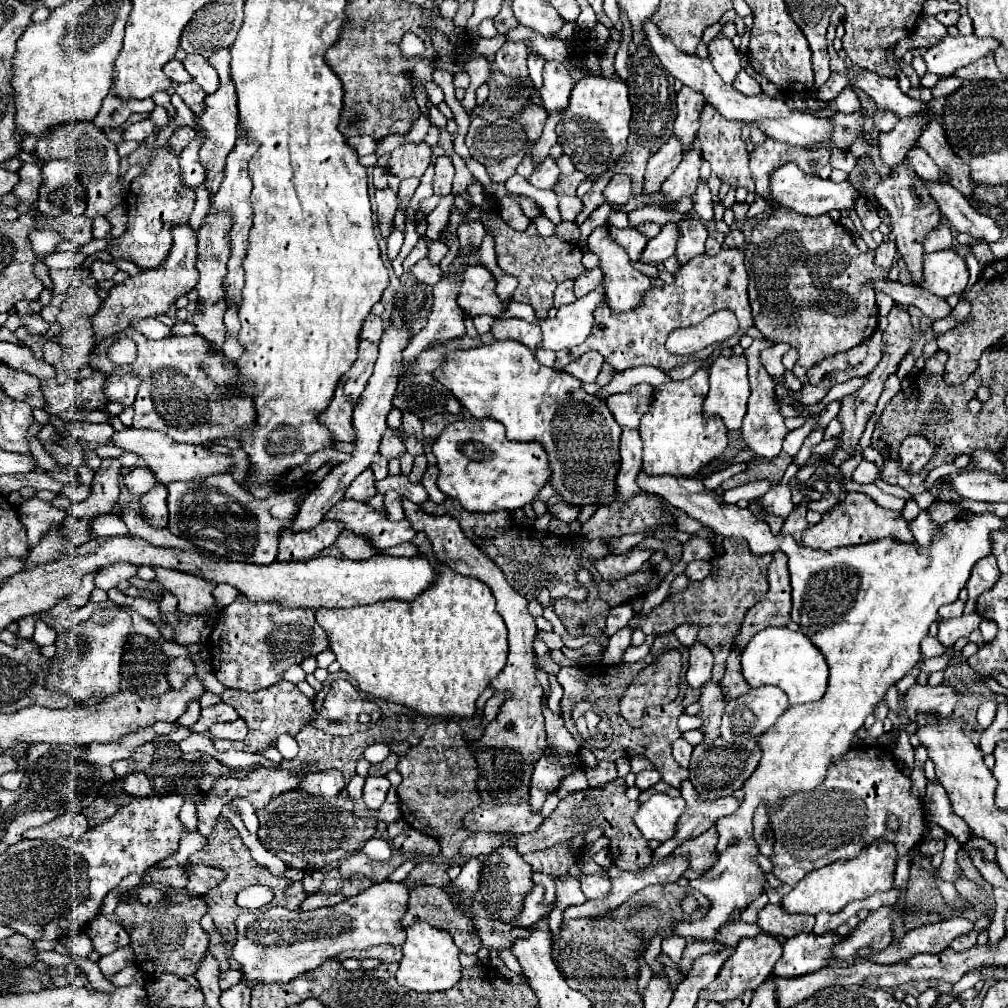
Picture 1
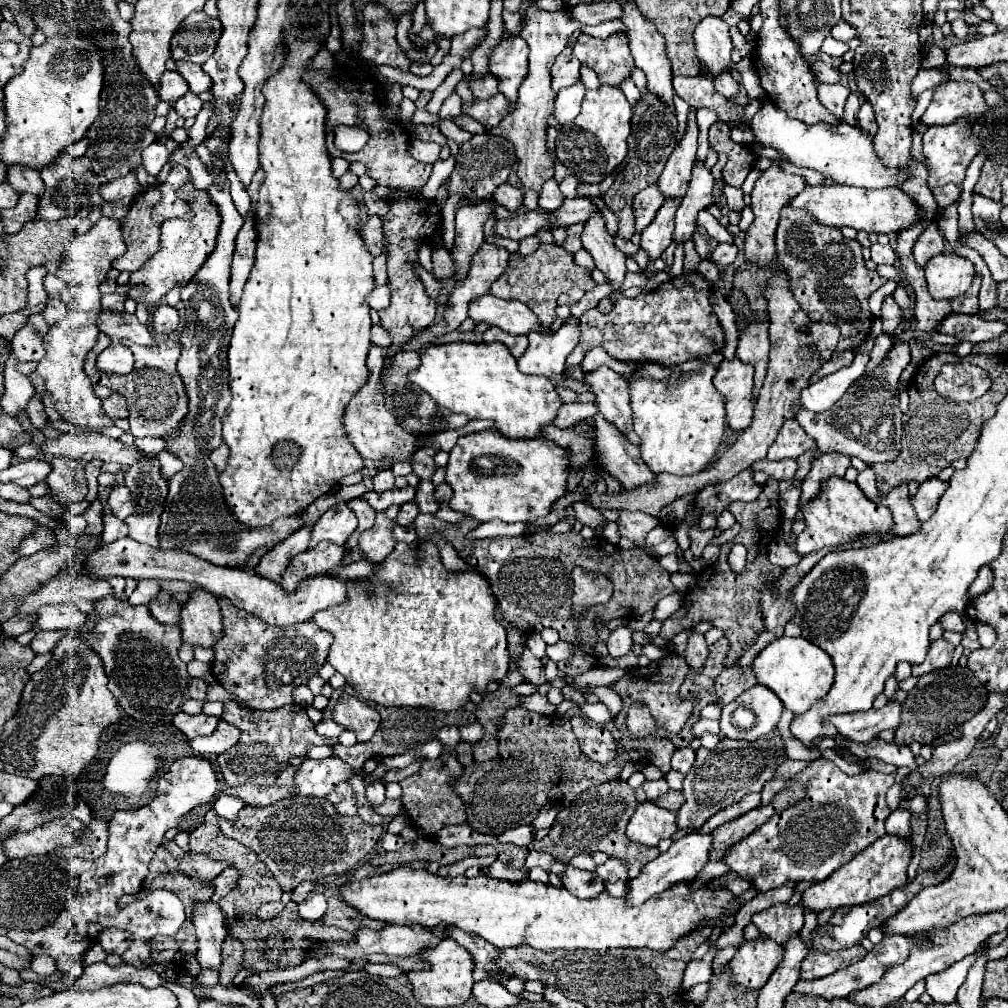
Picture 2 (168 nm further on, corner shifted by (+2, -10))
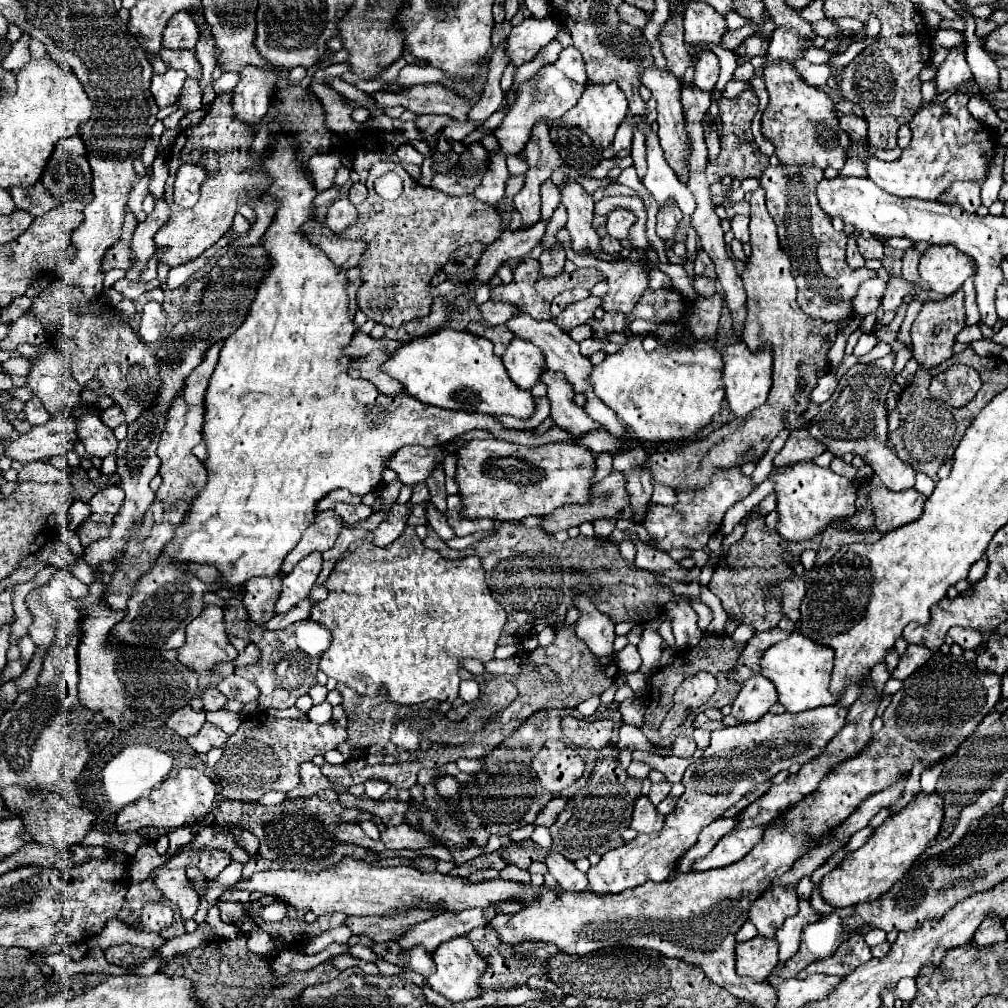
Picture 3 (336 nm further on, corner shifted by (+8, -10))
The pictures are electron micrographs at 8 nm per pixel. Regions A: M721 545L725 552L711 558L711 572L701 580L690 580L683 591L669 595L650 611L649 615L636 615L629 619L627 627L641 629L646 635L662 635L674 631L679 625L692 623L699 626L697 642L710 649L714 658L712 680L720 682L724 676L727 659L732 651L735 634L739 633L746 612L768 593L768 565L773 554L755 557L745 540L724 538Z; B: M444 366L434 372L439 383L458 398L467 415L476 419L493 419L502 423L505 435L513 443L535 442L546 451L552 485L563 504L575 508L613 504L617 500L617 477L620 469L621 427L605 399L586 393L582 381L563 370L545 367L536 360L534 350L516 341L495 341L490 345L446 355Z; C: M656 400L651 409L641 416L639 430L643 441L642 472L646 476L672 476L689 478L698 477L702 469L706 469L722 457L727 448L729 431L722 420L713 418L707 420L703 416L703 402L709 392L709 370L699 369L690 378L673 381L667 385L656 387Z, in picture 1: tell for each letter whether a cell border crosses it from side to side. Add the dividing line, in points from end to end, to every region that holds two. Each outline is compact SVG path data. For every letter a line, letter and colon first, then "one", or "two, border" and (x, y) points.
A: one
B: one
C: one

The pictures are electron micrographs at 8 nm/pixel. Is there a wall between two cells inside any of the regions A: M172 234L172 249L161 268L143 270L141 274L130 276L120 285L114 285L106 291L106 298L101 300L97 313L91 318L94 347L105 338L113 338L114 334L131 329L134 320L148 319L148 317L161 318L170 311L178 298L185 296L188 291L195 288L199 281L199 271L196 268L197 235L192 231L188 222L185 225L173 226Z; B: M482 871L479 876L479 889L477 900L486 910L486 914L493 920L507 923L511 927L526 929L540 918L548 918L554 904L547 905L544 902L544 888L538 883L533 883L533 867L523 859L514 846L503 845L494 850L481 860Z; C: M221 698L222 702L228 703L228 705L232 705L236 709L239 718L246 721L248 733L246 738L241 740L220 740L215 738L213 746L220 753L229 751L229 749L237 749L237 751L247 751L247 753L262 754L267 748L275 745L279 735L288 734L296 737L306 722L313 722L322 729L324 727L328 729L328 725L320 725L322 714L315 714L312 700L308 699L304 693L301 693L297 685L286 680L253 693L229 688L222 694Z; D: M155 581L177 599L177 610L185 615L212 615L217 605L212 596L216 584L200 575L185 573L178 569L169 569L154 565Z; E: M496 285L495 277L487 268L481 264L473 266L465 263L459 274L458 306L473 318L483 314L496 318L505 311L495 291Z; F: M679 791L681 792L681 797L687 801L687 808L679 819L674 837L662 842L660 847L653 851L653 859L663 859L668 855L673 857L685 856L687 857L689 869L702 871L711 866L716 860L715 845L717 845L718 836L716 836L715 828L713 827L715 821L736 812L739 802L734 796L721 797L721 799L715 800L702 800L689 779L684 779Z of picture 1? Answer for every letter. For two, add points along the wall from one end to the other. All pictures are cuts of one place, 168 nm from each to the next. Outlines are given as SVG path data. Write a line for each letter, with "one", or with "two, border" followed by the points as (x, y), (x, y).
A: one
B: two, border (535, 883), (523, 900), (521, 911), (516, 918), (518, 926)
C: one
D: one
E: one
F: two, border (712, 827), (698, 836), (684, 840), (671, 854)

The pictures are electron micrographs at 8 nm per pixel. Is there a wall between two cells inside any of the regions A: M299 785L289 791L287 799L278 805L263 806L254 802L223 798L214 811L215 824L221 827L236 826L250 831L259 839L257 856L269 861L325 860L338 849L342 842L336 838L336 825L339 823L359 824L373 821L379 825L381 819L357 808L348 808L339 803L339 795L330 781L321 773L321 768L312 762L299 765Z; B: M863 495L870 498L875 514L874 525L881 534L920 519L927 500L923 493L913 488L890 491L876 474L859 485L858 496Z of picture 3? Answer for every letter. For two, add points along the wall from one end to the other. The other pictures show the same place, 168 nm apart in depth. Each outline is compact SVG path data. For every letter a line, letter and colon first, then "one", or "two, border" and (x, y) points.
A: two, border (332, 788), (328, 787), (318, 790), (307, 796), (287, 798)
B: one

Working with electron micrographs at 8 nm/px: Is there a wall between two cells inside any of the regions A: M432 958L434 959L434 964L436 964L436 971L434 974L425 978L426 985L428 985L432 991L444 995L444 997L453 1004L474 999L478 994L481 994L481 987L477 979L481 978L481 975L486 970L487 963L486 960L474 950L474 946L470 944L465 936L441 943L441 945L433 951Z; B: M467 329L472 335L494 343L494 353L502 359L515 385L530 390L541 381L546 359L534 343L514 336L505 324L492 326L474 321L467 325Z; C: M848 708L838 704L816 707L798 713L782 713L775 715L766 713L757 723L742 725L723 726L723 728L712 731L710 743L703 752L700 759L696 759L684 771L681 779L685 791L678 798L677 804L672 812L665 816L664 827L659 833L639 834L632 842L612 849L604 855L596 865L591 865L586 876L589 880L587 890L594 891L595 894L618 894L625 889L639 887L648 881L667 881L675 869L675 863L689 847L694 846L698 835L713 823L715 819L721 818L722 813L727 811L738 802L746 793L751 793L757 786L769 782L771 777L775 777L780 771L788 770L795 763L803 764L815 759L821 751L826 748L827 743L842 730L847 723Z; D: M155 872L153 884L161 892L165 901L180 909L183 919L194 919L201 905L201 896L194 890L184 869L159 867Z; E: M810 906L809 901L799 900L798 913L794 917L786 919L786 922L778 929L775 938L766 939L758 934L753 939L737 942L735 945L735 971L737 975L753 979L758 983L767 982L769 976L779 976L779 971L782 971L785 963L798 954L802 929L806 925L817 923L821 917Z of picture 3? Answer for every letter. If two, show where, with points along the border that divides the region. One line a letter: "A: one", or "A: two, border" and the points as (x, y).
A: one
B: two, border (515, 336), (507, 347), (501, 358)
C: one
D: one
E: two, border (775, 938), (778, 945), (778, 960), (771, 971), (771, 975)

